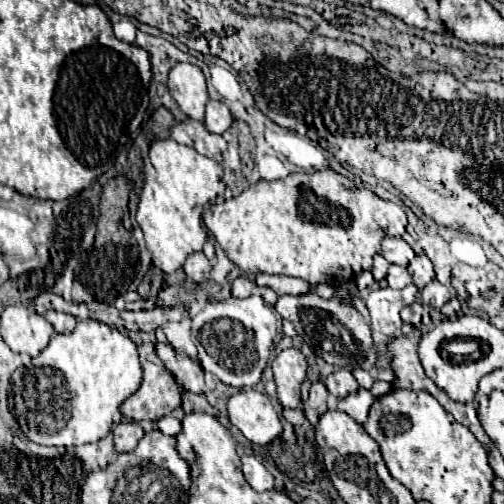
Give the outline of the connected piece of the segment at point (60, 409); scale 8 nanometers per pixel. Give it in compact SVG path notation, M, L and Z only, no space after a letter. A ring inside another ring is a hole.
M97 320L79 322L71 334L55 334L47 344L47 348L31 362L35 376L29 380L31 382L29 386L25 382L15 386L13 382L13 390L9 394L9 406L19 422L21 434L27 436L27 440L43 446L59 446L59 444L77 446L77 444L99 442L111 430L113 416L115 412L119 412L119 406L141 386L141 364L137 356L137 346L117 328L111 330L107 324Z

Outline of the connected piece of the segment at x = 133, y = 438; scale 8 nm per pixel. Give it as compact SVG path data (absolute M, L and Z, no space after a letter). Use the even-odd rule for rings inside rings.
M121 422L113 430L115 434L115 450L117 452L129 452L137 446L137 442L143 438L143 428L135 422Z

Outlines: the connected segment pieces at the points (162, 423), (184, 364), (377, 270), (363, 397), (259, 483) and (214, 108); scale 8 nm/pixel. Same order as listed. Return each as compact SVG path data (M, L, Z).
M163 416L161 420L157 420L157 428L159 428L163 434L175 436L175 434L179 434L179 430L181 430L181 422L179 422L175 416Z
M161 342L155 344L155 352L157 352L157 356L161 358L163 366L175 376L175 380L177 380L187 392L195 392L195 394L205 392L203 368L201 368L197 362L193 362L191 358L179 356L173 346L161 344Z
M375 254L375 260L373 260L373 276L375 276L375 280L381 280L381 278L385 278L385 274L387 274L387 266L389 266L389 262L381 256L381 254Z
M359 388L357 392L353 392L353 394L349 394L347 398L339 400L339 406L337 406L337 408L339 408L341 412L349 414L355 422L365 424L365 422L367 422L369 408L371 408L373 400L375 400L375 396L373 396L369 390Z
M241 456L243 462L243 474L247 484L255 492L267 492L273 488L273 474L255 458L255 456Z
M209 100L207 112L205 112L205 128L213 134L223 134L231 124L233 124L233 118L229 108L223 102Z

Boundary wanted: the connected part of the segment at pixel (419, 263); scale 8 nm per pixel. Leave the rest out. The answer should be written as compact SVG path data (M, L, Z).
M425 254L415 256L415 260L407 266L407 270L409 270L409 274L413 276L413 284L415 284L419 290L421 290L427 282L431 282L431 280L435 278L433 264L431 264L431 260L429 260Z

